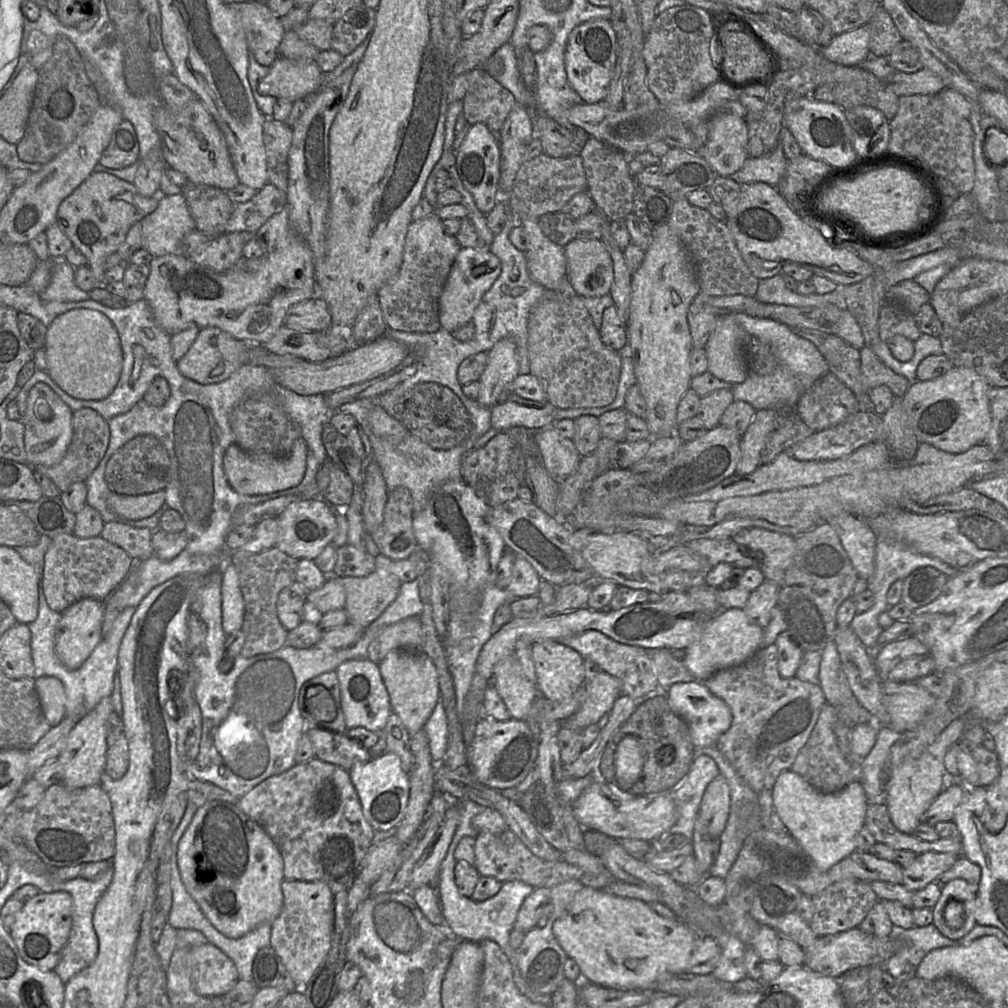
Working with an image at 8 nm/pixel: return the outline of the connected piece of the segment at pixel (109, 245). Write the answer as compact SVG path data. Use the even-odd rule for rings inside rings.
M104 172L91 173L59 205L56 224L71 240L73 246L88 260L97 287L106 282L104 263L123 244L130 228L151 214L158 206L159 196L141 196L133 183Z

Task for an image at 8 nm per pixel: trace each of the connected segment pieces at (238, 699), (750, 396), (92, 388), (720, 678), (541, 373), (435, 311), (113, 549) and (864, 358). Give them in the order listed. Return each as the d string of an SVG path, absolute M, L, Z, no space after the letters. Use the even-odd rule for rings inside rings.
M414 580L401 584L396 599L365 628L362 637L349 648L336 650L321 650L315 647L296 649L285 645L276 651L249 658L237 655L233 660L234 667L229 658L218 663L223 653L209 653L209 651L202 650L192 663L197 671L194 695L201 713L202 734L198 756L192 764L184 769L184 772L189 778L210 782L236 797L242 797L265 779L290 769L296 764L297 744L308 725L298 706L298 696L302 685L318 675L335 671L345 661L368 659L368 646L382 628L406 617L419 616L422 611L423 604L419 596L418 583Z
M735 312L731 315L748 336L756 337L767 345L776 360L773 372L766 375L750 372L744 382L733 385L734 401L749 403L756 412L778 405L796 406L801 393L830 370L829 364L818 348L808 339L794 333L785 324L772 319L753 317L745 312Z
M74 309L47 326L44 370L67 394L81 400L102 400L116 387L123 366L121 342L112 322L101 312Z
M772 643L760 649L746 662L719 670L703 682L713 695L727 704L732 714L731 726L719 736L716 747L741 779L759 794L764 789L773 789L779 775L783 771L790 770L826 704L826 698L819 683L804 682L795 677L782 678L778 672L777 663L777 648Z
M545 289L542 298L531 310L528 318L527 339L530 374L541 383L546 392L547 401L558 409L604 407L616 398L623 352L612 351L603 344L588 310L582 303L575 302L574 296L576 294Z
M431 213L423 219L411 222L405 236L401 268L377 293L388 328L405 332L432 333L442 327L439 321L439 299L460 248L457 239L444 232L442 220L436 214Z
M73 533L51 538L44 556L41 589L51 609L62 613L83 598L105 601L126 578L134 559L121 547L97 536L79 538Z
M868 346L860 349L860 363L862 382L868 392L876 386L884 385L890 389L894 397L902 397L912 384L887 367Z

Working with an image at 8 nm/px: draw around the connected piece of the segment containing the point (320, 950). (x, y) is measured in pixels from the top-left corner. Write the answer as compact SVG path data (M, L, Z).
M284 879L283 905L271 923L270 946L282 960L297 989L306 987L331 949L333 892L324 882Z

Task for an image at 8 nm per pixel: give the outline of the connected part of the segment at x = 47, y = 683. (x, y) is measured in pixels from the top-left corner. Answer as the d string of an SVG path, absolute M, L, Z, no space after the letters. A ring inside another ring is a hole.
M43 676L35 680L35 690L46 720L50 726L58 725L65 717L66 695L62 682L53 676Z

